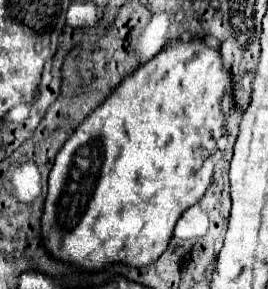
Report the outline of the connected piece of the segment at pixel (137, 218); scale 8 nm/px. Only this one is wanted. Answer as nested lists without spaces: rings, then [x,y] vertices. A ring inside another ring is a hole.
[[[192,38],[188,42],[184,40],[172,40],[164,50],[160,50],[152,60],[140,64],[132,74],[128,74],[112,92],[104,98],[86,118],[82,124],[76,126],[72,136],[64,142],[62,150],[56,156],[56,162],[52,166],[52,172],[48,176],[48,196],[44,204],[42,214],[42,238],[46,242],[48,252],[58,260],[68,260],[84,266],[86,270],[100,270],[106,264],[112,262],[126,262],[132,266],[146,266],[152,264],[170,244],[172,232],[176,226],[176,220],[184,210],[188,210],[192,204],[196,204],[206,188],[210,186],[210,178],[214,172],[214,164],[208,164],[210,158],[218,152],[216,142],[224,134],[224,124],[234,106],[234,74],[224,68],[224,60],[220,54],[220,48],[206,46],[204,38]]]

